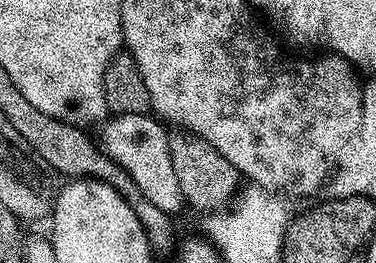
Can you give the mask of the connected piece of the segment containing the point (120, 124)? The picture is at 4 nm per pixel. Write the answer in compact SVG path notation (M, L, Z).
M151 114L112 115L100 129L98 142L104 154L111 157L130 176L146 201L150 201L150 205L158 205L158 209L169 213L176 213L179 207L185 206L170 135L168 139L169 128L159 118Z

